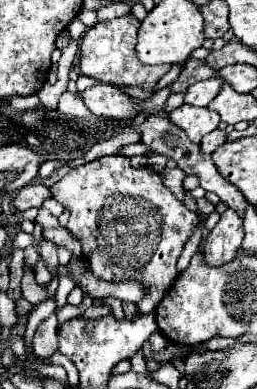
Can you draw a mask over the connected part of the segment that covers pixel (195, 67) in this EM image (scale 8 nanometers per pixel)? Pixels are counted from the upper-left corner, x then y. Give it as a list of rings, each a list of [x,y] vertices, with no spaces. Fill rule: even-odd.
[[[187,60],[183,64],[183,70],[179,74],[179,78],[169,86],[169,90],[175,94],[175,92],[185,92],[191,84],[195,84],[197,80],[205,80],[209,76],[215,76],[213,70],[209,70],[209,66],[203,62],[203,60]]]

